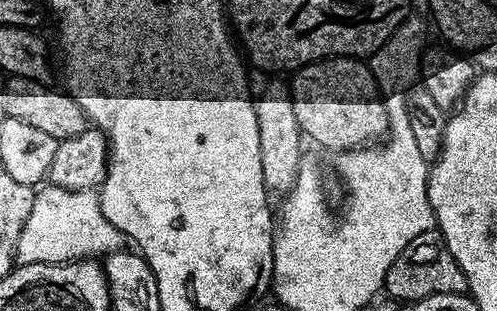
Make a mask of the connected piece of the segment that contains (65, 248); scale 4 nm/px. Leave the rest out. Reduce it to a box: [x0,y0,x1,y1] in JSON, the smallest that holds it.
[16,185,123,264]

